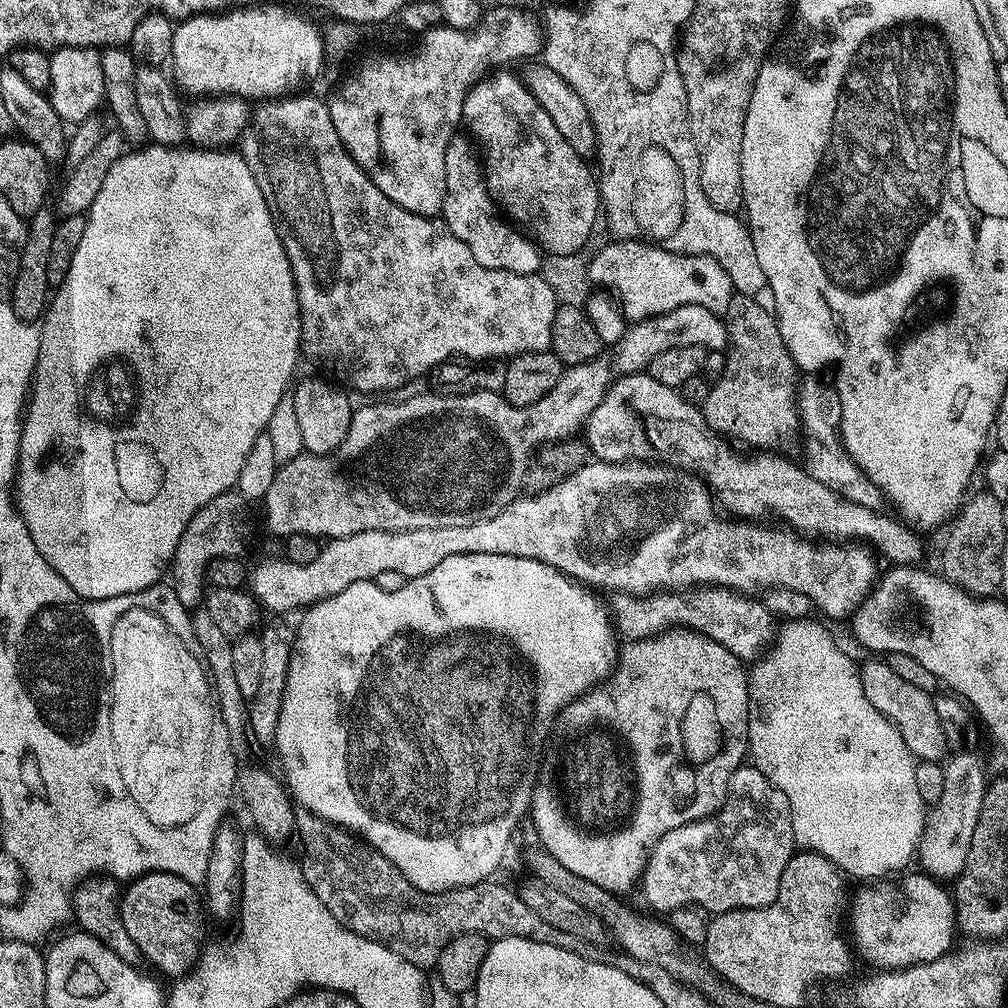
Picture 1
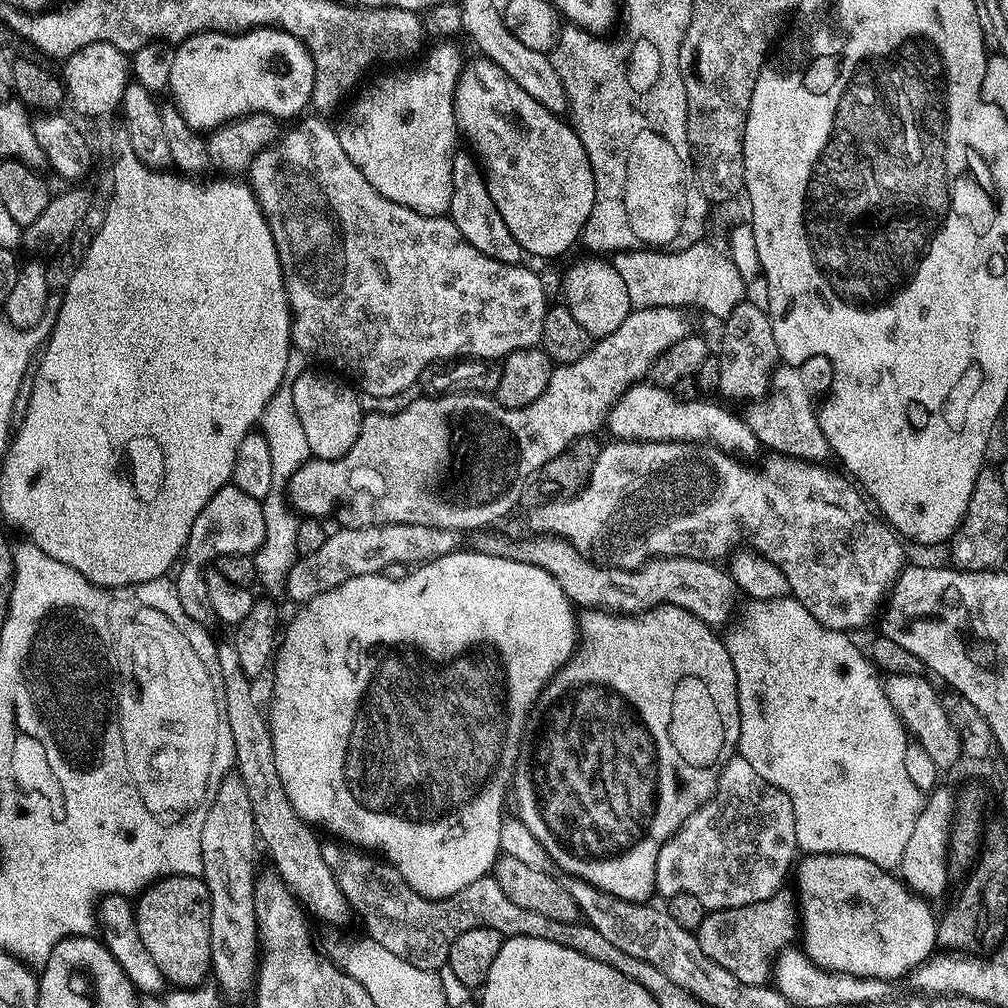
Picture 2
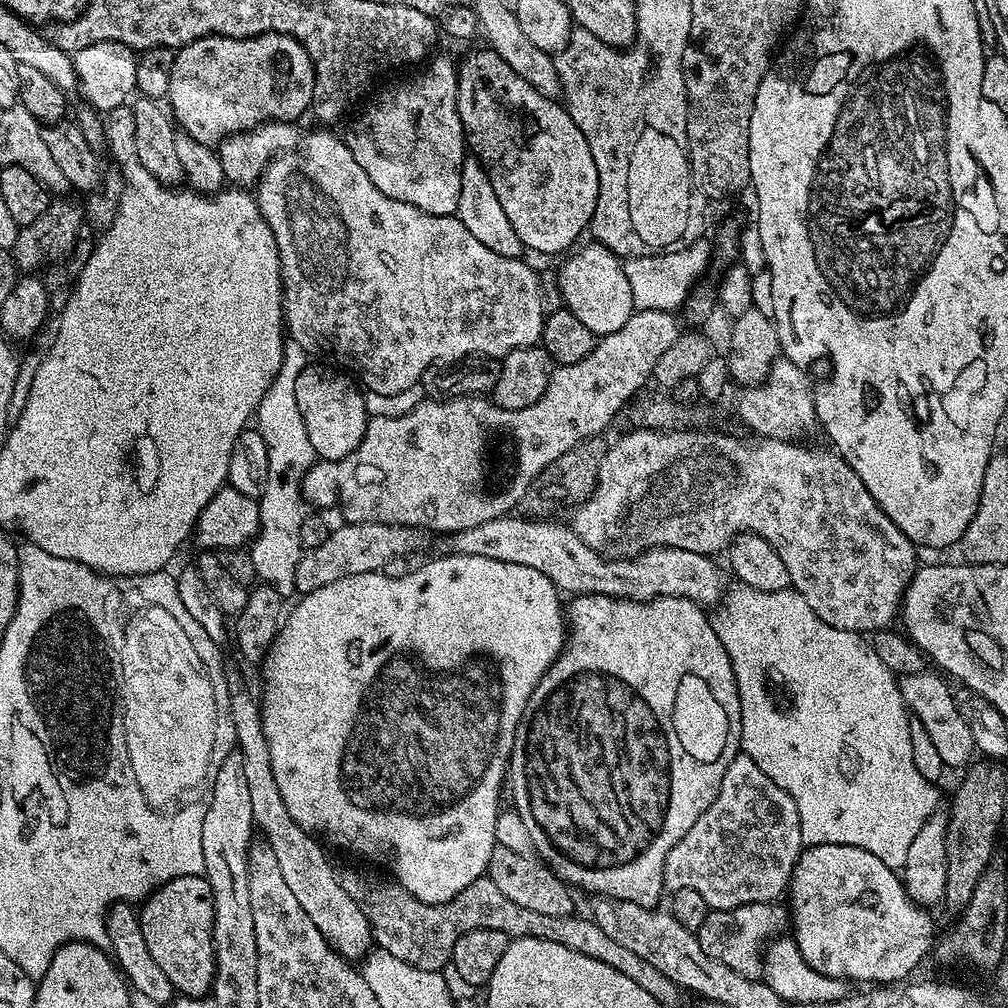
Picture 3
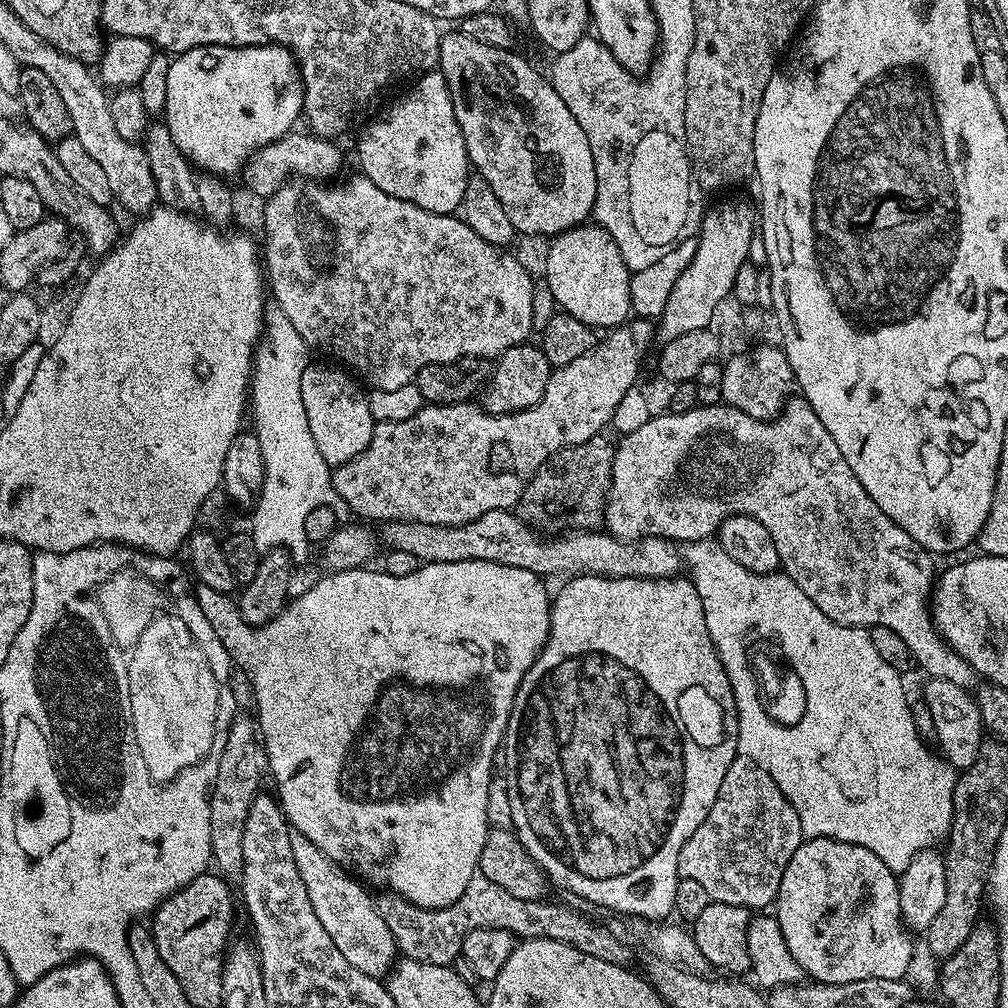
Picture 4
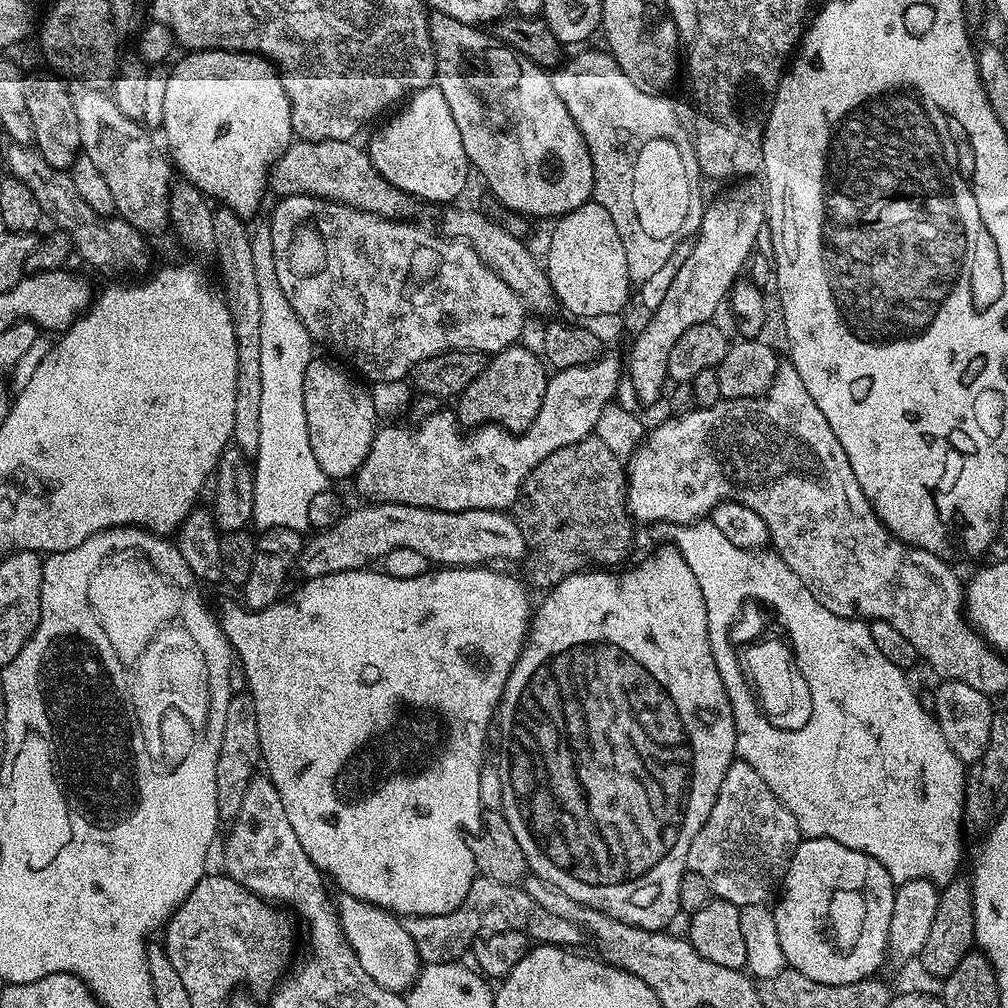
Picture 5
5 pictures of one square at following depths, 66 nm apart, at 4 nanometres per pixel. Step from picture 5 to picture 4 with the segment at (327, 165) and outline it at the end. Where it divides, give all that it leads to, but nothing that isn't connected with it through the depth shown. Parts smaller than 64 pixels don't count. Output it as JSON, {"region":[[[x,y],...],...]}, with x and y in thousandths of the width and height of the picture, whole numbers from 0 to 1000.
{"region":[[[291,129],[250,152],[241,172],[242,183],[252,193],[265,196],[272,193],[291,176],[314,181],[328,180],[333,177],[329,175],[335,174],[337,166],[341,163],[341,155],[333,143],[336,142],[319,135],[309,134],[302,129]]]}

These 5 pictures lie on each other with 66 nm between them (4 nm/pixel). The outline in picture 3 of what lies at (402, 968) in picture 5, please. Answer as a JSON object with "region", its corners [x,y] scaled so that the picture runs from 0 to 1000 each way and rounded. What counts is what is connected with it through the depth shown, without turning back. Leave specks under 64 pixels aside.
{"region":[[[227,662],[226,691],[228,692],[228,712],[234,725],[233,741],[240,752],[240,764],[244,764],[244,776],[248,779],[248,800],[253,818],[260,824],[261,832],[272,843],[276,851],[276,860],[280,862],[280,871],[284,871],[284,879],[288,879],[288,887],[296,891],[296,899],[304,903],[308,915],[315,919],[315,923],[325,932],[325,936],[341,949],[349,954],[365,947],[370,939],[369,924],[365,918],[363,907],[343,887],[337,877],[334,862],[329,862],[323,846],[317,842],[318,834],[311,826],[296,819],[292,812],[288,812],[288,804],[284,804],[284,796],[280,796],[280,788],[276,784],[276,776],[272,776],[272,764],[268,760],[268,740],[264,736],[262,721],[258,715],[259,695],[250,691],[244,676],[238,672],[234,663]]]}

